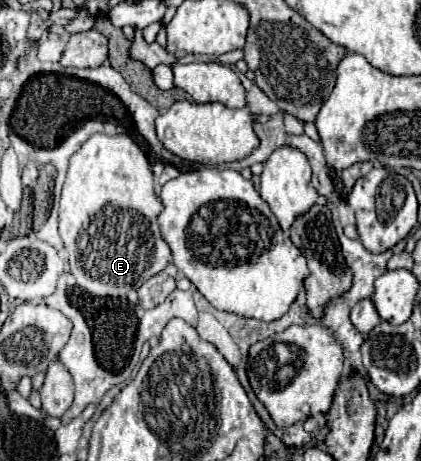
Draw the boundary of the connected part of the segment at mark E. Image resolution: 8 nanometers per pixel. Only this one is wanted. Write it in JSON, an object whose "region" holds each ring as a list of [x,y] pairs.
{"region":[[[113,121],[104,122],[104,132],[92,134],[92,136],[80,146],[80,150],[72,154],[72,158],[70,158],[70,168],[68,168],[68,176],[66,176],[66,182],[64,182],[64,188],[62,188],[62,198],[60,198],[60,236],[62,236],[62,242],[64,242],[64,246],[66,246],[66,250],[68,250],[70,272],[74,274],[78,286],[84,288],[86,292],[94,294],[94,296],[124,296],[124,294],[128,294],[128,290],[140,288],[148,278],[152,278],[154,274],[162,272],[162,270],[172,262],[172,252],[170,252],[168,244],[160,238],[160,230],[158,230],[158,222],[156,222],[160,210],[162,210],[162,200],[160,200],[160,198],[156,196],[156,192],[154,192],[154,174],[152,174],[152,170],[150,170],[148,158],[144,156],[144,152],[140,150],[140,146],[138,146],[126,132],[118,134]]]}

